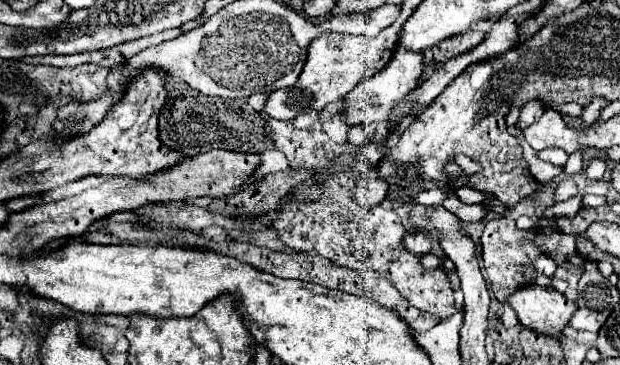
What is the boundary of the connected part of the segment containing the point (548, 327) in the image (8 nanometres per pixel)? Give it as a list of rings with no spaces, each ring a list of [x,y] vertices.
[[[539,284],[515,290],[507,302],[517,312],[521,326],[547,336],[557,336],[577,310],[577,304],[567,300],[555,288]]]

